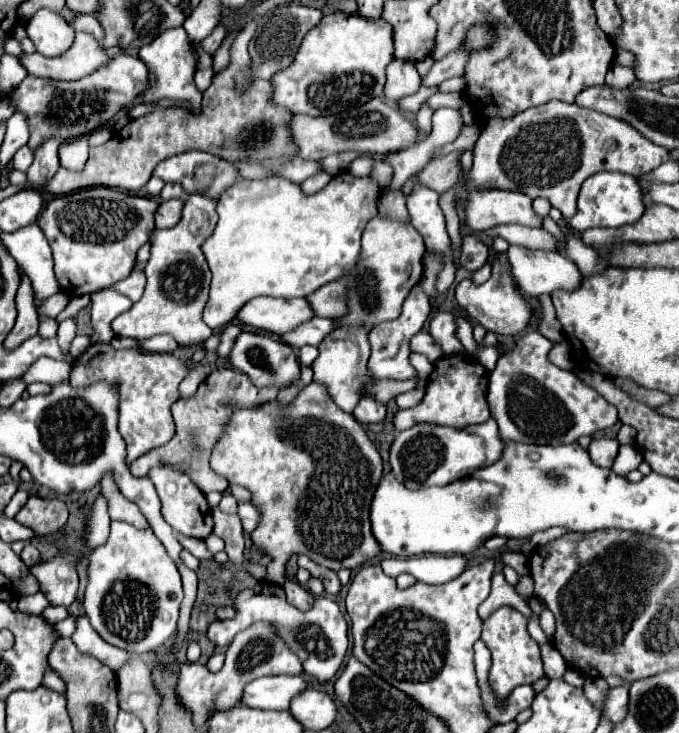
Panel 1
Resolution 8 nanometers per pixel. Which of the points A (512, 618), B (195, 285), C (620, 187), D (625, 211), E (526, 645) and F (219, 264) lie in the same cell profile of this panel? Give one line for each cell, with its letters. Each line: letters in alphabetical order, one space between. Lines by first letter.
A E
B
C D
F

